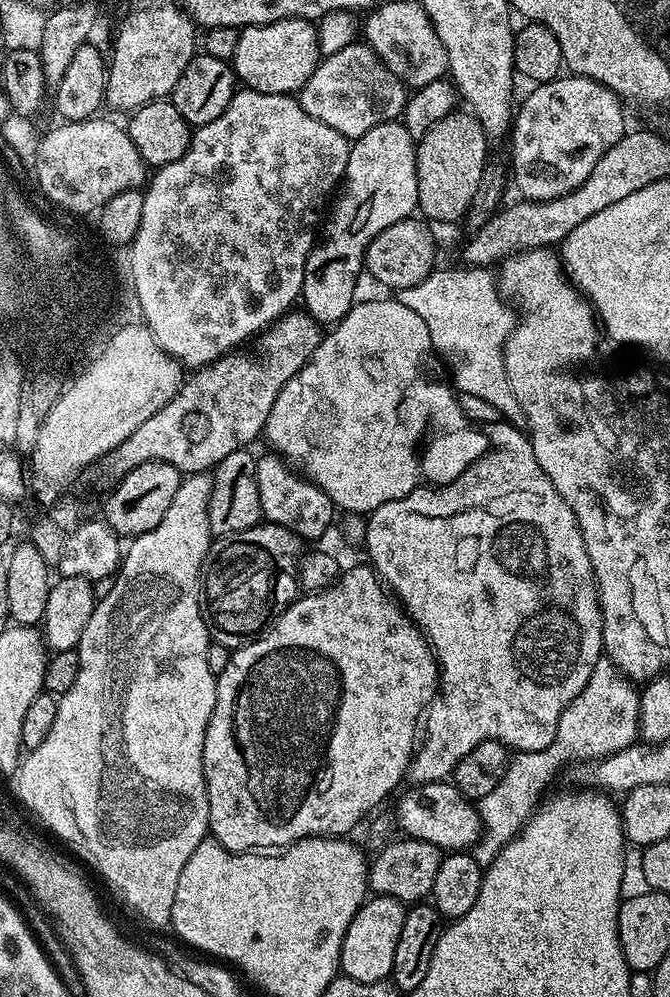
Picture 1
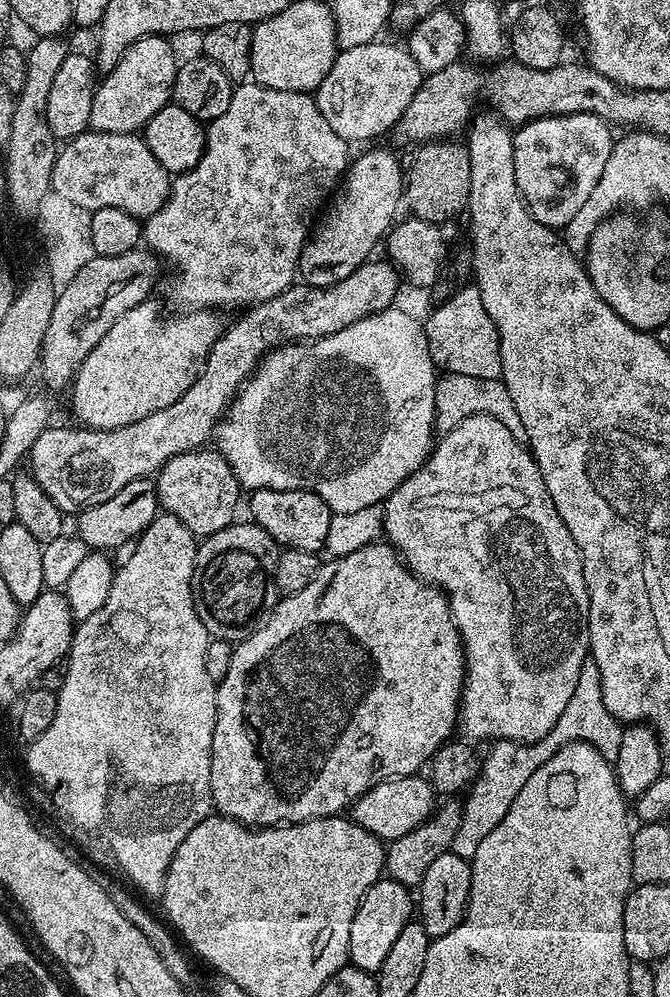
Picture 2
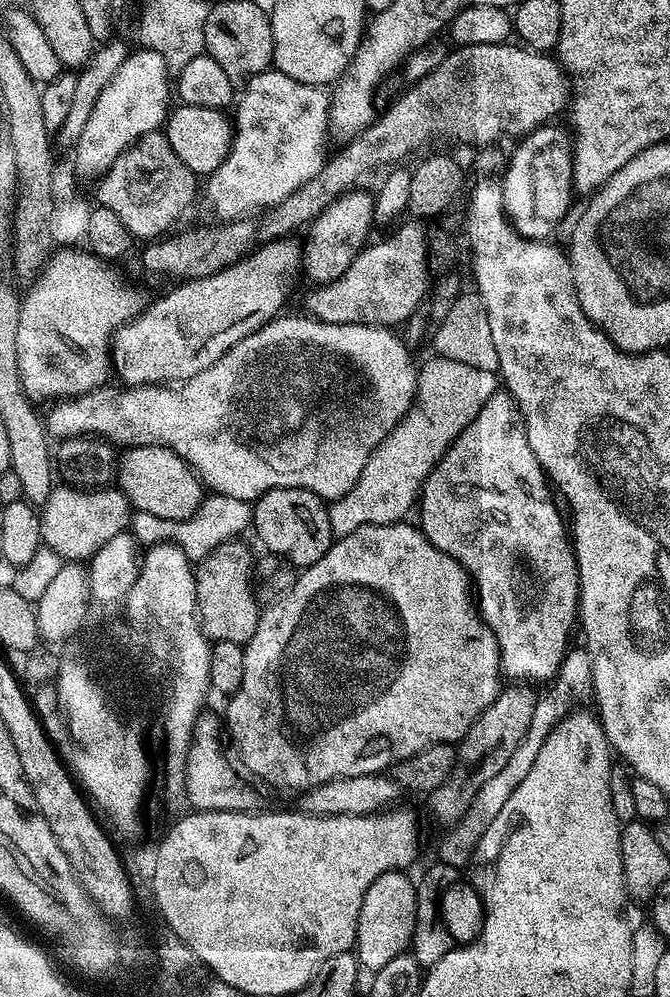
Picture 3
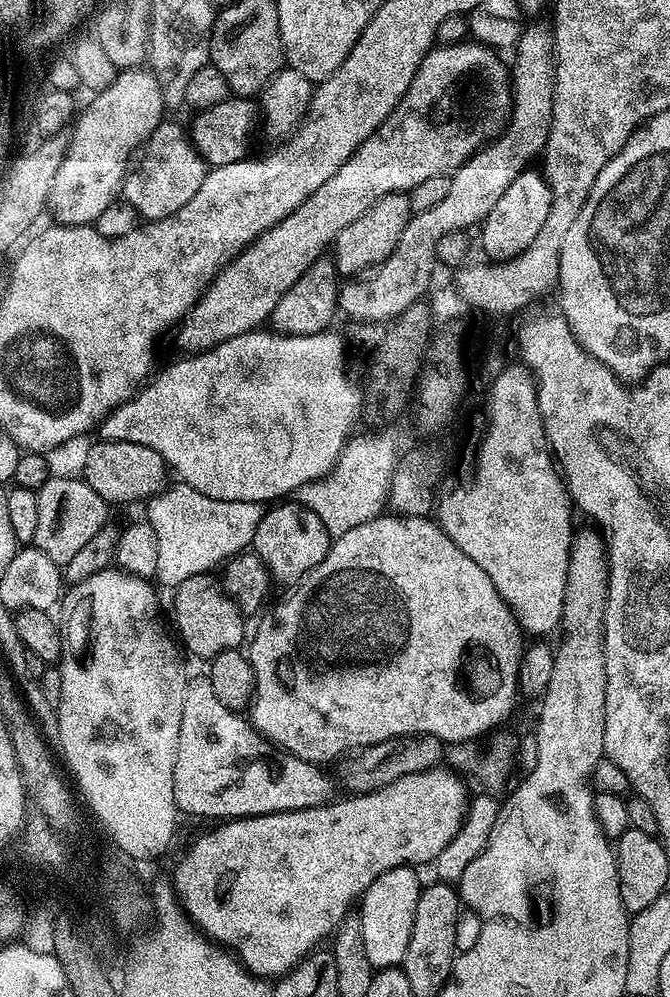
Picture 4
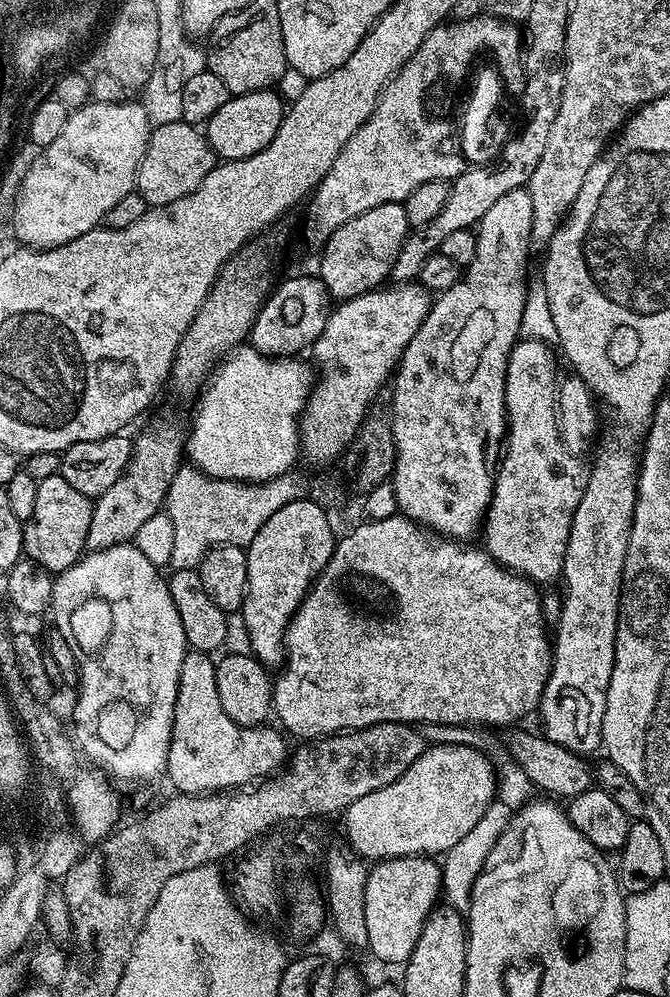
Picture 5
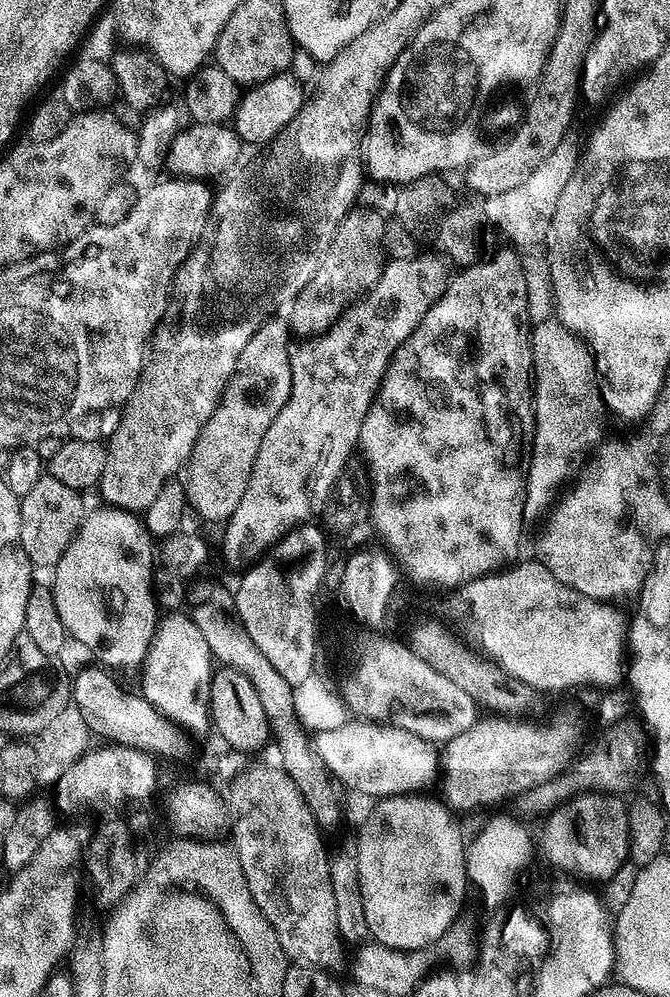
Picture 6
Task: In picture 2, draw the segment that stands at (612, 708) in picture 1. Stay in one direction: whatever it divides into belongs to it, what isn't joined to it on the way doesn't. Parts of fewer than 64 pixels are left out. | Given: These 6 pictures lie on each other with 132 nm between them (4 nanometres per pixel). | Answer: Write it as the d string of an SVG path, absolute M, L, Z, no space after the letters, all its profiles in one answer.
M589 658L585 660L578 674L578 686L574 686L574 694L570 694L570 702L566 702L566 710L562 710L562 718L558 718L558 722L554 722L554 726L542 739L528 743L518 740L498 740L491 745L493 748L489 750L488 757L486 755L483 757L480 773L467 789L468 797L463 797L462 822L458 822L458 834L454 834L454 842L450 850L464 860L471 861L473 854L478 850L478 845L482 843L482 838L486 838L486 834L490 834L490 830L494 830L494 826L498 826L498 822L502 822L502 818L506 818L506 810L510 810L510 802L514 802L514 798L518 798L518 790L522 790L522 786L526 786L526 778L530 778L530 774L534 774L534 770L538 766L542 766L542 762L552 758L562 746L575 740L581 740L594 746L608 761L612 762L615 761L618 754L618 746L622 743L623 733L624 728L621 721L616 720L614 714L610 714L610 710L606 710L606 702L602 702L602 682L598 674L598 666Z

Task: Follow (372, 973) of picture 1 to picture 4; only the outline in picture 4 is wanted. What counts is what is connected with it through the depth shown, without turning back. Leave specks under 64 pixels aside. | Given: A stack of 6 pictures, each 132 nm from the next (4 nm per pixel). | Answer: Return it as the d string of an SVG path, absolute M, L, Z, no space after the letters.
M412 866L386 870L365 890L358 904L360 937L366 948L366 958L373 969L395 968L403 965L406 946L410 946L410 934L414 930L414 910L418 910L418 898L422 880L416 877Z

